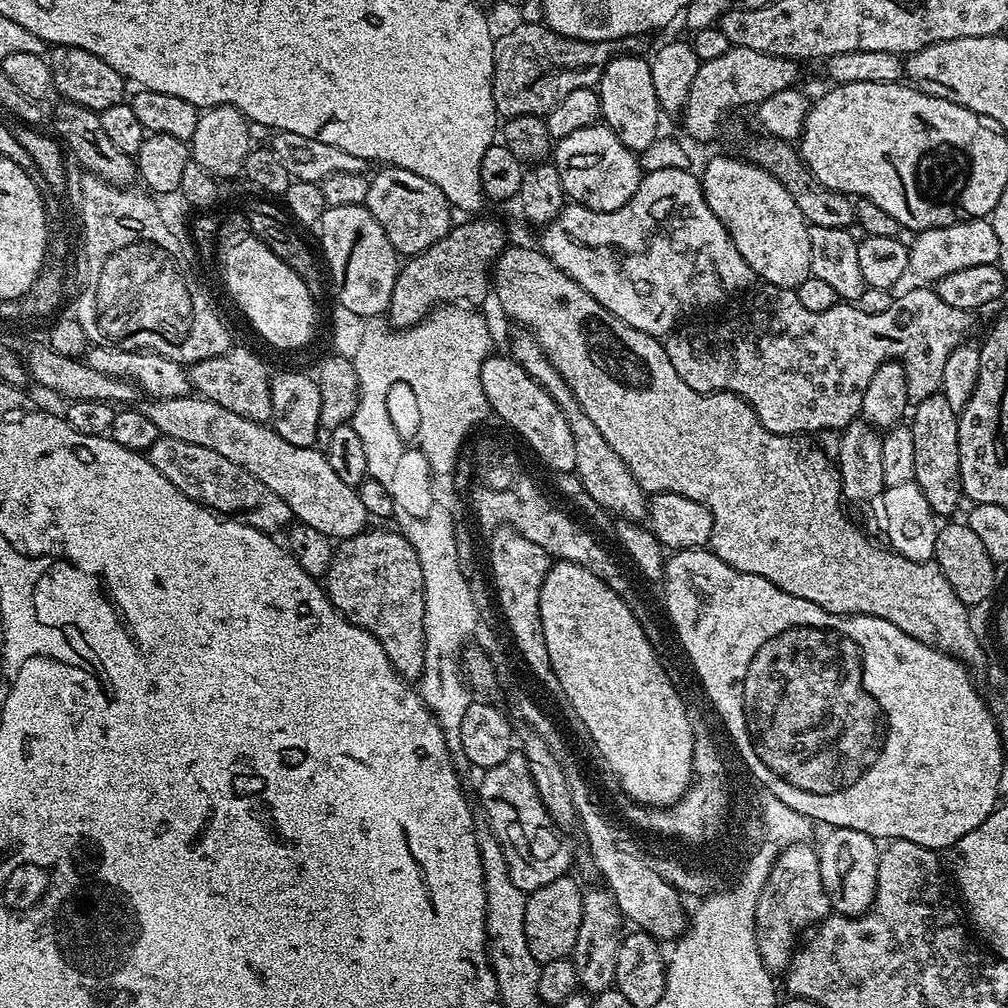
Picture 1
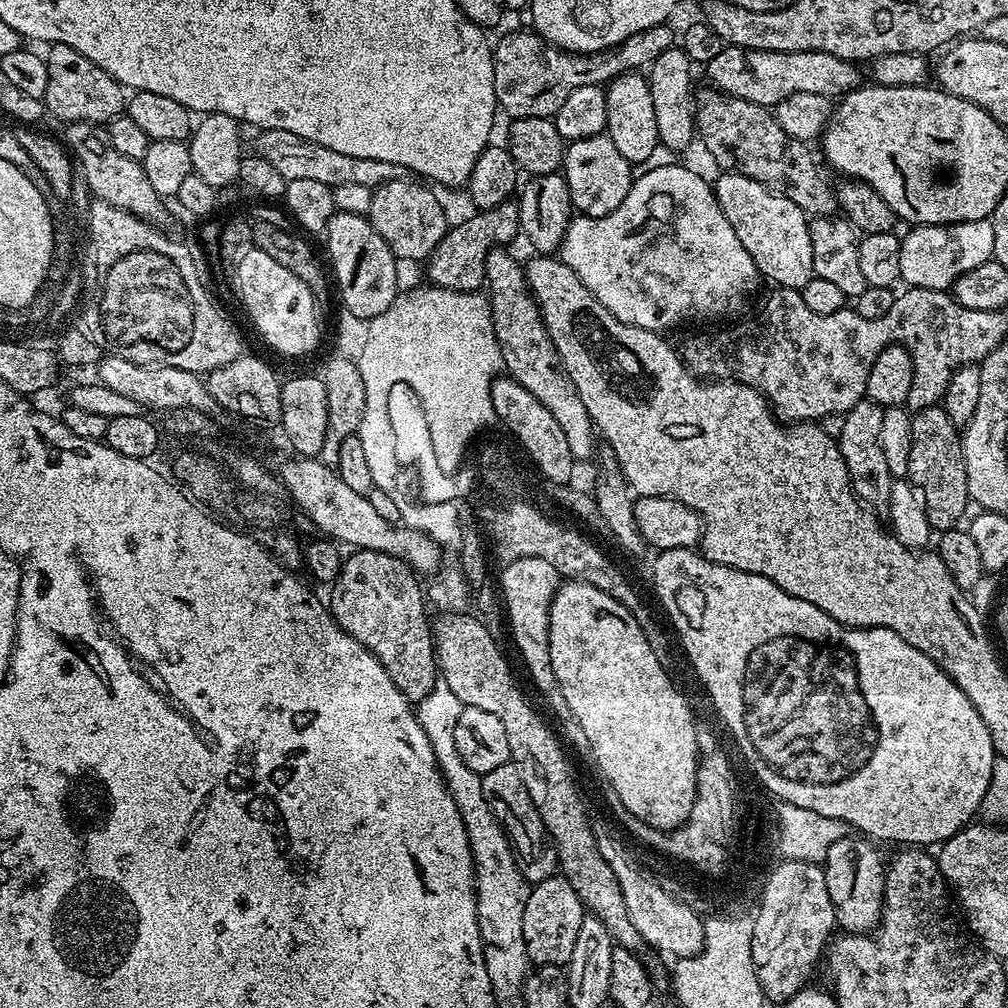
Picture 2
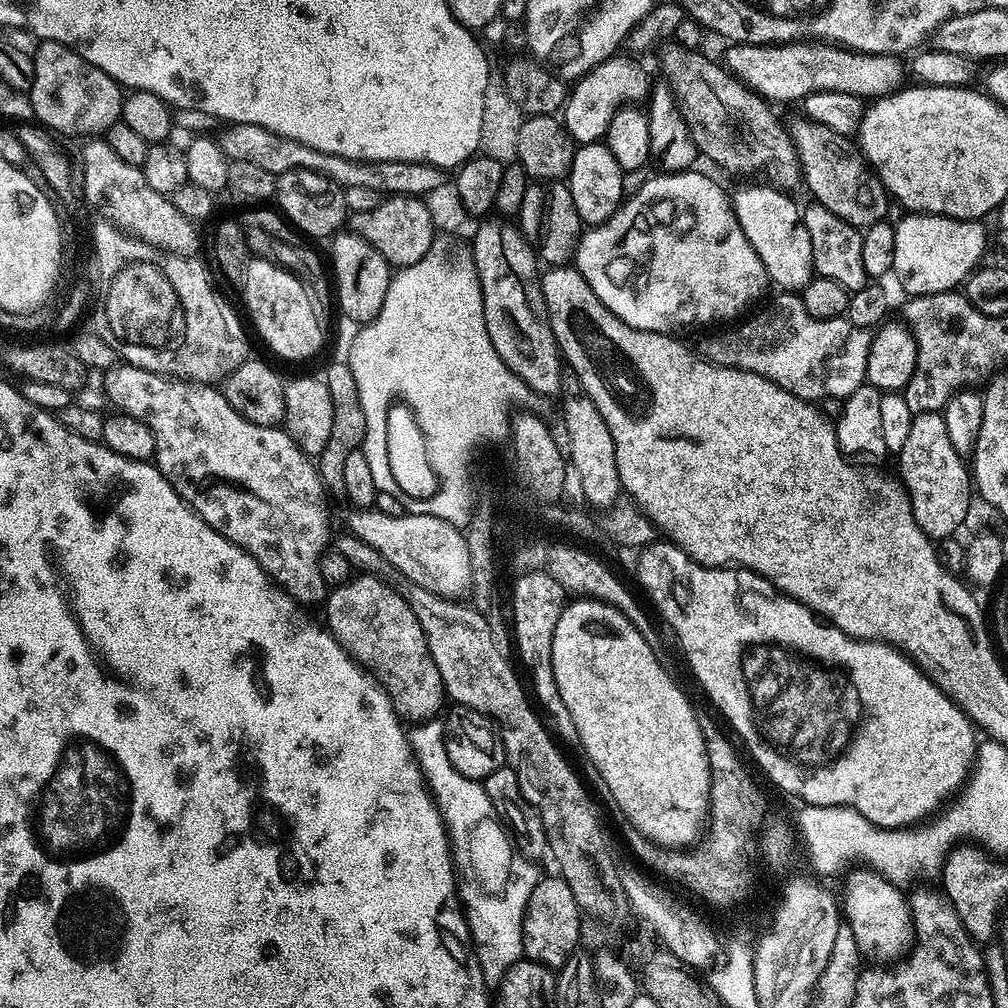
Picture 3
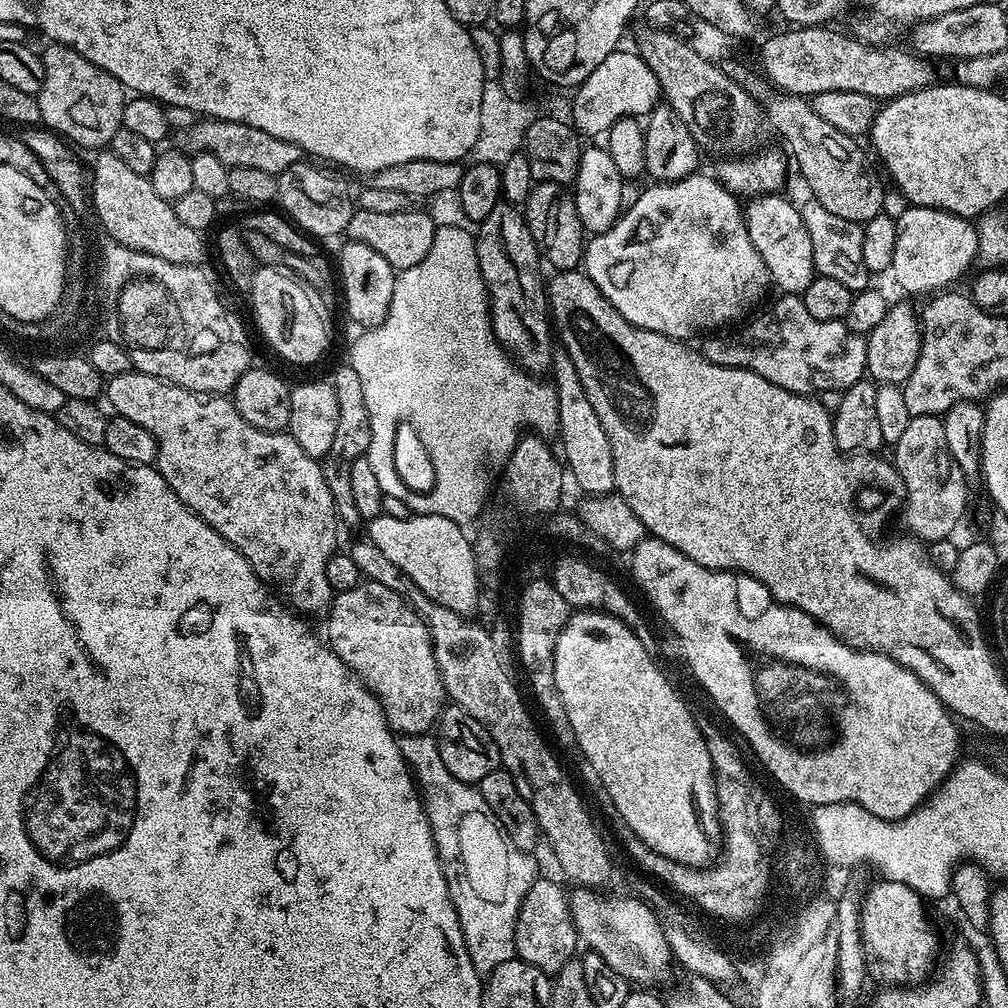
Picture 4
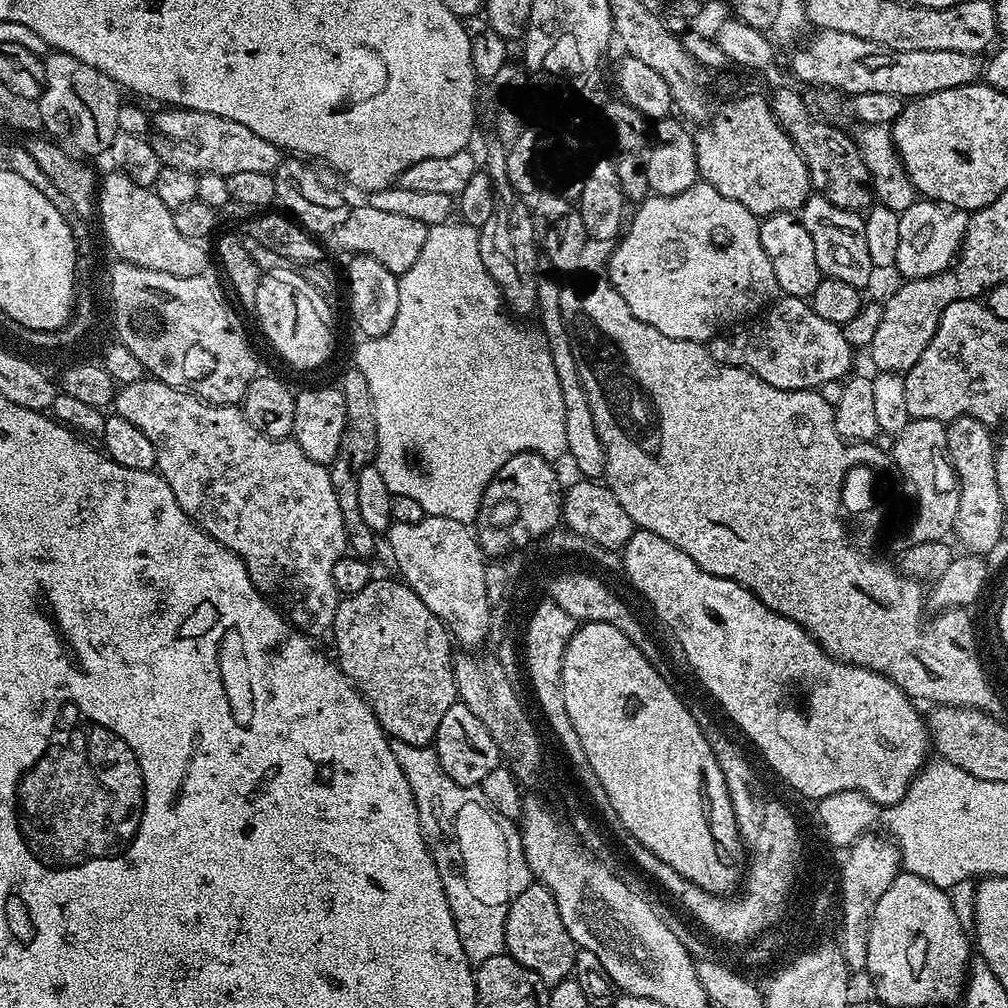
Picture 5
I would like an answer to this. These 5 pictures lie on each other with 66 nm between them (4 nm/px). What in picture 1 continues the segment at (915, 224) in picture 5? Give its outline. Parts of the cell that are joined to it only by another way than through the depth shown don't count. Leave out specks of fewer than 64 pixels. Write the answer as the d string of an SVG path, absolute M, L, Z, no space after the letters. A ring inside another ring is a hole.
M964 218L950 226L927 228L924 232L915 233L915 240L908 250L910 272L920 282L934 282L954 274L954 270L966 270L966 266L986 266L999 261L1000 247L998 234L988 218Z

